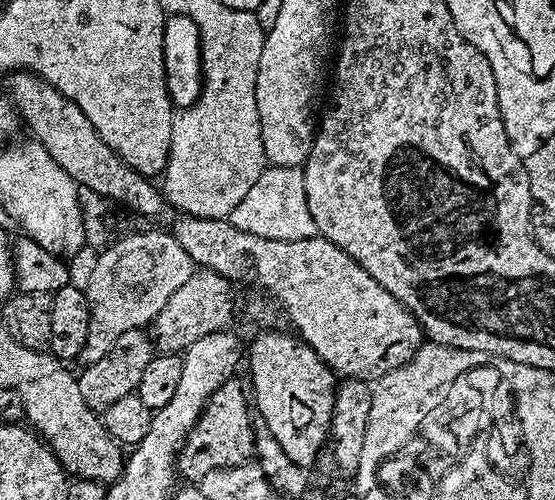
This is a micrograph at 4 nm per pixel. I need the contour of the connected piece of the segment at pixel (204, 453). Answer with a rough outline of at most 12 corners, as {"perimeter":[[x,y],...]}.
{"perimeter":[[232,378],[177,457],[184,481],[248,463],[253,404]]}

